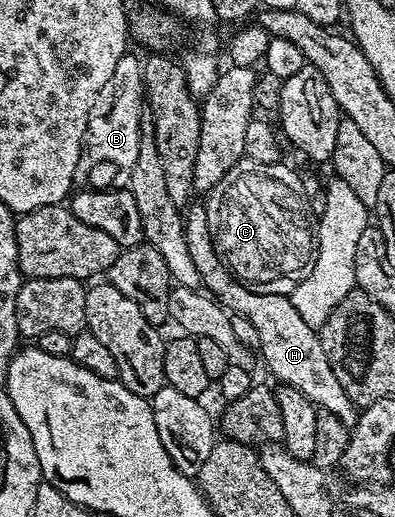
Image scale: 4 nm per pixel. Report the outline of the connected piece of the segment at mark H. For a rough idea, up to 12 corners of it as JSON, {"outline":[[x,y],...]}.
{"outline":[[202,202],[183,220],[202,288],[258,329],[278,382],[351,427],[358,408],[288,294],[253,292],[214,246]]}

